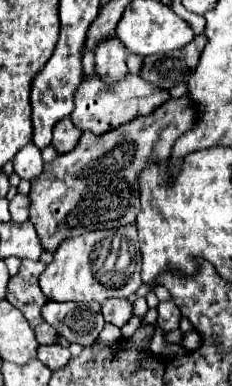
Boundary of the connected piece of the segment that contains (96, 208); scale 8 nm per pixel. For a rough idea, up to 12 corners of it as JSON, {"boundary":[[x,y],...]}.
{"boundary":[[188,97],[44,163],[44,249],[134,225],[138,177],[192,125]]}

